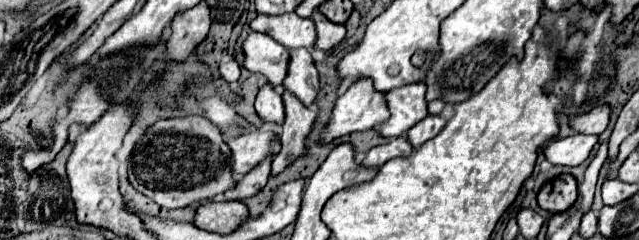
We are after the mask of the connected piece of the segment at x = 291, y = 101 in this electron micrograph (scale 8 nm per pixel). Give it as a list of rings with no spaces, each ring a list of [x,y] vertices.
[[[288,91],[282,93],[282,99],[284,99],[284,107],[286,107],[286,121],[280,131],[282,151],[272,161],[272,175],[282,173],[290,163],[294,163],[304,153],[306,137],[318,115],[318,111],[314,107],[304,107]]]

